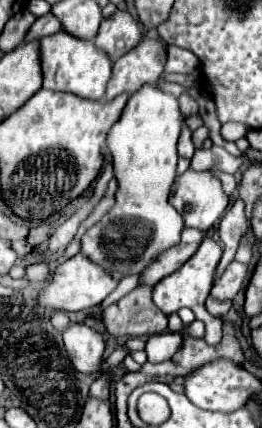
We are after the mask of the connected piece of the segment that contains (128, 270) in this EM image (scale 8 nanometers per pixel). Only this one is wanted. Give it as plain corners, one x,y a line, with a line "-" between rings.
143,86
139,92
131,94
121,118
111,126
107,134
107,148
113,156
113,172
117,178
117,192
115,204
111,210
81,236
81,250
79,254
87,256
91,262
99,264
101,268
111,270
115,280
119,282
125,276
141,276
143,268
151,264
151,260
159,258
159,252
173,248
179,244
181,230
185,228
183,218
179,212
169,204
171,186
177,174
177,138
181,132
181,110
177,96
165,94
155,86

